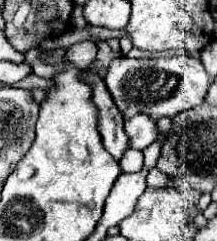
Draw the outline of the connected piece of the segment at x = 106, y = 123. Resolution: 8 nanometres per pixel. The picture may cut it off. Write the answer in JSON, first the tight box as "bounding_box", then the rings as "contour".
{"bounding_box":[84,71,130,163],"contour":[[[84,71],[84,79],[92,85],[94,91],[94,103],[100,109],[100,137],[104,143],[104,149],[120,163],[126,149],[130,147],[130,139],[124,131],[122,115],[118,113],[118,107],[114,105],[112,97],[106,93],[106,87],[102,85],[102,77],[90,71]]]}

